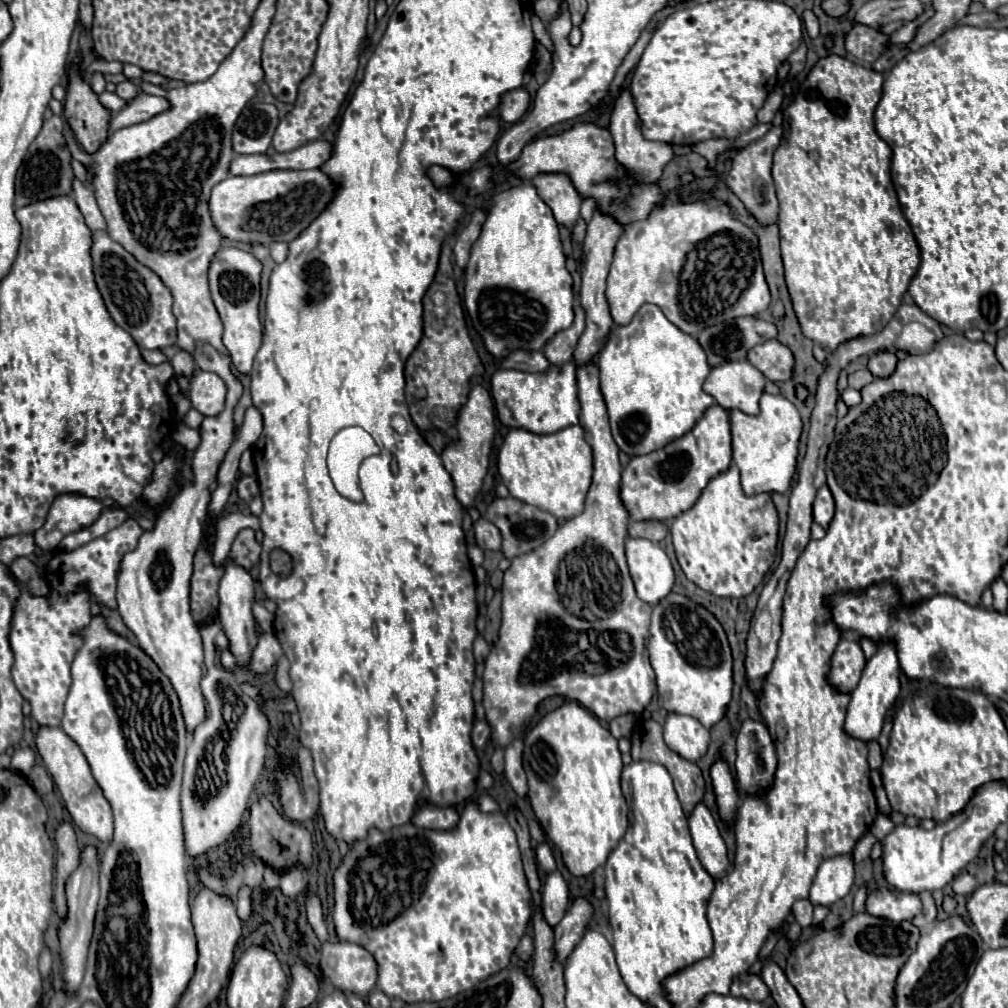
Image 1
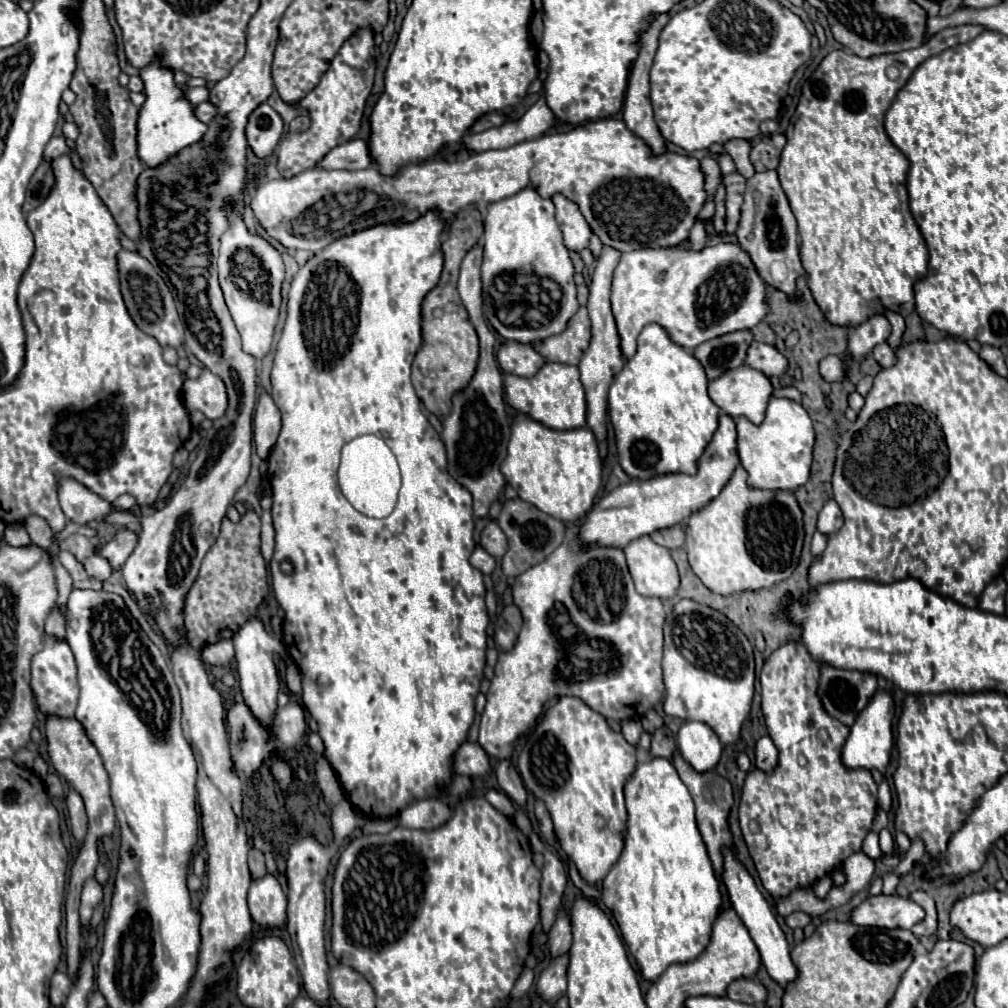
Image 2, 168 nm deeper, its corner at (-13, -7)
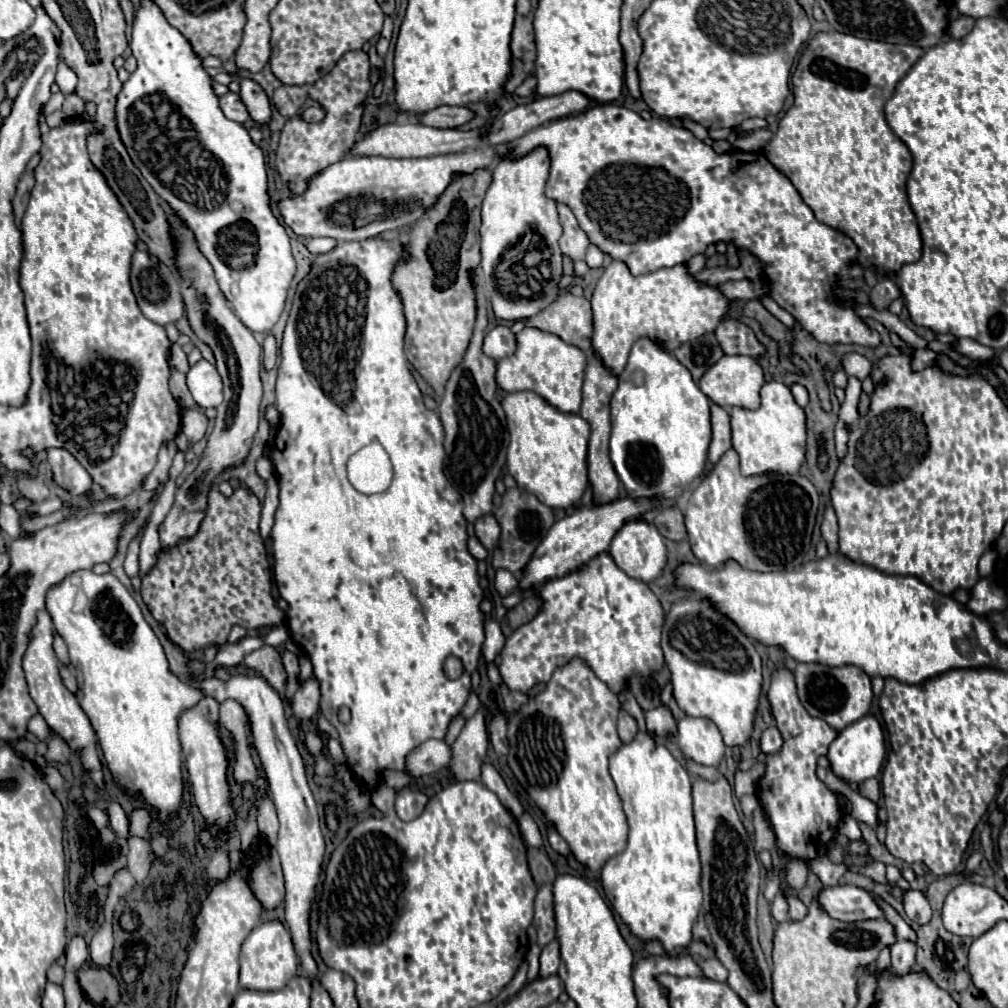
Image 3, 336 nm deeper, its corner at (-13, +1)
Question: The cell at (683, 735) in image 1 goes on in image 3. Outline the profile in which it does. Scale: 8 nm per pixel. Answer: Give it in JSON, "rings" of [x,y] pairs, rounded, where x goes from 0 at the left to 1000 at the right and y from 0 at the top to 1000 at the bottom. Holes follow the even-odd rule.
{"rings":[[[681,710],[673,716],[671,740],[679,748],[698,760],[712,760],[718,750],[718,736],[712,720],[704,712]]]}

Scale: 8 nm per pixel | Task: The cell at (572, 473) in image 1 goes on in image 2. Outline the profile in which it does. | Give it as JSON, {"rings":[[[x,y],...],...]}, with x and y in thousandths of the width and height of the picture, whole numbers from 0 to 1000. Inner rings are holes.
{"rings":[[[514,411],[508,423],[504,452],[498,458],[498,470],[518,496],[558,518],[573,518],[585,508],[597,482],[593,437],[585,425],[554,429]]]}

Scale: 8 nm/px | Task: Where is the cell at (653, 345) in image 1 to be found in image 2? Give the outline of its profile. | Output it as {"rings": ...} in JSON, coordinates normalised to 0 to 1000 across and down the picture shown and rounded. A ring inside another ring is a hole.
{"rings":[[[643,321],[633,333],[633,347],[609,373],[603,391],[617,464],[627,474],[661,468],[690,468],[690,456],[712,425],[714,405],[702,393],[702,373],[692,355],[669,341],[655,321]]]}

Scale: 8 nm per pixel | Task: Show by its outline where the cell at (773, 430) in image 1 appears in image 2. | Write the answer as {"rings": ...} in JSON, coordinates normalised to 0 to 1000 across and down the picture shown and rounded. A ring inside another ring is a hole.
{"rings":[[[766,395],[760,407],[760,415],[754,423],[734,413],[730,417],[732,427],[732,452],[742,468],[742,480],[756,486],[780,486],[788,488],[802,478],[808,442],[806,415],[796,401],[782,395]]]}

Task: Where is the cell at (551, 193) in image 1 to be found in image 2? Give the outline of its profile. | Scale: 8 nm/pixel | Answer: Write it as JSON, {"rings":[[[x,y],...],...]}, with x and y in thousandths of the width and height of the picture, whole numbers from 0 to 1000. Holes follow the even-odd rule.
{"rings":[[[550,192],[548,200],[552,204],[552,218],[560,232],[560,242],[563,248],[579,248],[583,244],[583,238],[587,234],[585,224],[581,222],[581,216],[577,214],[573,202],[563,198],[558,192]]]}

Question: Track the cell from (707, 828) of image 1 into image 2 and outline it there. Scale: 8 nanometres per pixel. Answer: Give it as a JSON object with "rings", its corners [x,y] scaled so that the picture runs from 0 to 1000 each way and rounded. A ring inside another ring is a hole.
{"rings":[[[724,839],[716,841],[716,849],[718,849],[718,859],[716,859],[716,875],[722,883],[722,889],[724,889],[724,895],[728,899],[728,903],[732,905],[734,913],[738,915],[738,919],[742,921],[750,940],[754,942],[754,948],[756,948],[756,956],[760,958],[762,966],[766,968],[766,972],[770,972],[776,980],[780,980],[782,976],[786,976],[790,972],[790,958],[784,950],[784,940],[782,940],[782,935],[780,935],[780,929],[764,901],[764,897],[760,895],[760,891],[752,885],[746,869],[742,867],[742,863],[738,861],[738,857],[732,853],[732,849],[728,847],[728,843]]]}

